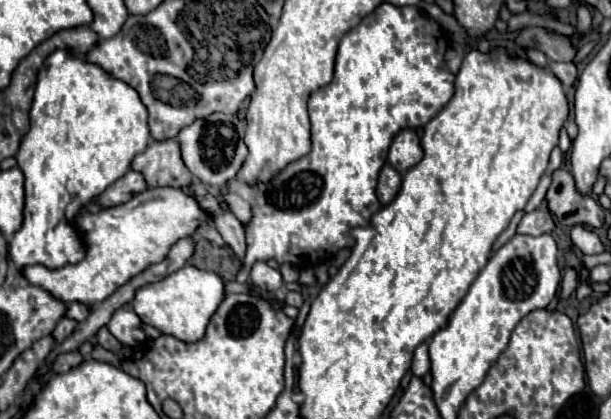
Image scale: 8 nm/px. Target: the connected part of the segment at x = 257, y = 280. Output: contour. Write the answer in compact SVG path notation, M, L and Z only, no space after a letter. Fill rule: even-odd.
M258 261L252 265L250 269L250 283L262 291L268 291L268 293L276 293L284 281L282 281L282 275L280 271L272 269L266 261Z

